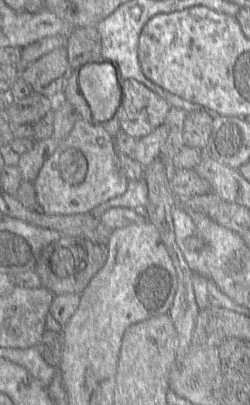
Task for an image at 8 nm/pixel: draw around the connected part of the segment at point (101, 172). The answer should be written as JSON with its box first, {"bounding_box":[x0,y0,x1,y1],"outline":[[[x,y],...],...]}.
{"bounding_box":[33,118,128,215],"outline":[[[79,118],[69,135],[44,162],[33,184],[39,210],[47,215],[89,213],[98,205],[123,195],[128,187],[113,137],[102,124]]]}

